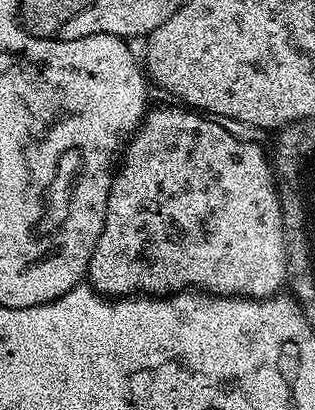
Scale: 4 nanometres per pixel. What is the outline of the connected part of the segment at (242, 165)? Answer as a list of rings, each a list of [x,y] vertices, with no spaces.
[[[169,104],[173,106],[161,106],[158,110],[150,109],[145,117],[141,119],[141,124],[137,128],[136,134],[129,139],[124,151],[123,157],[119,162],[119,169],[114,173],[113,183],[111,184],[111,192],[107,200],[107,216],[105,217],[105,227],[99,236],[99,244],[95,244],[95,252],[89,261],[89,272],[87,275],[88,285],[92,286],[98,294],[108,296],[109,298],[128,298],[130,296],[164,296],[167,294],[179,294],[183,290],[194,289],[207,294],[224,294],[230,298],[271,298],[278,293],[280,286],[286,285],[285,276],[285,233],[283,232],[283,224],[281,223],[280,196],[277,194],[277,184],[275,181],[274,170],[271,165],[270,155],[267,153],[264,145],[248,142],[247,140],[239,140],[230,132],[220,126],[217,120],[206,116],[204,113],[198,112],[192,108],[182,108],[177,104]]]

